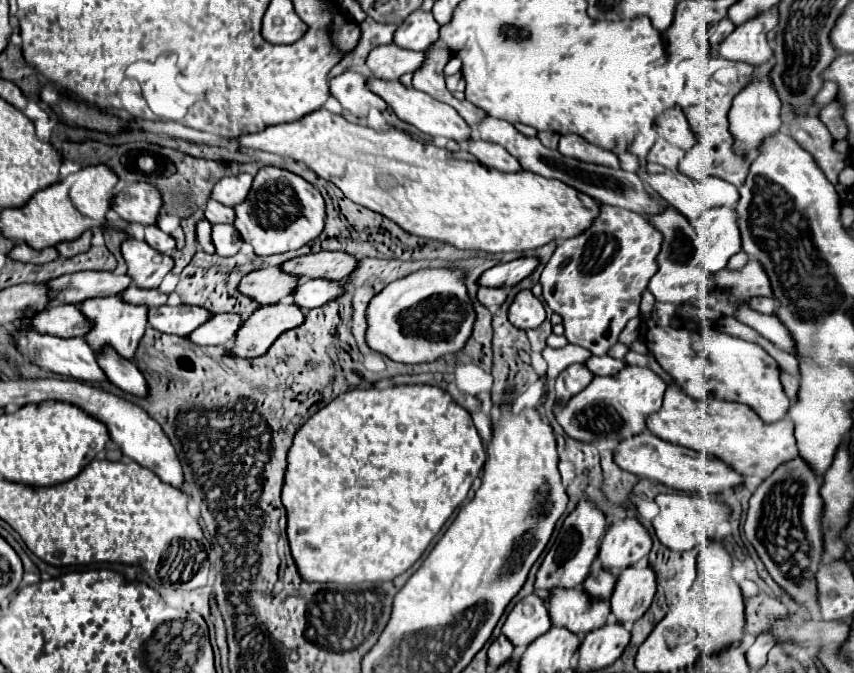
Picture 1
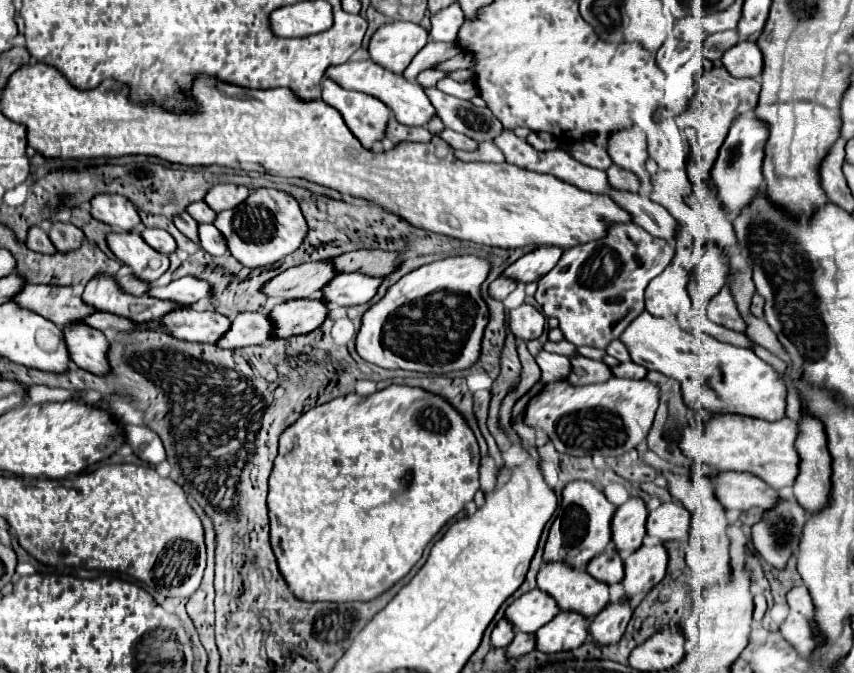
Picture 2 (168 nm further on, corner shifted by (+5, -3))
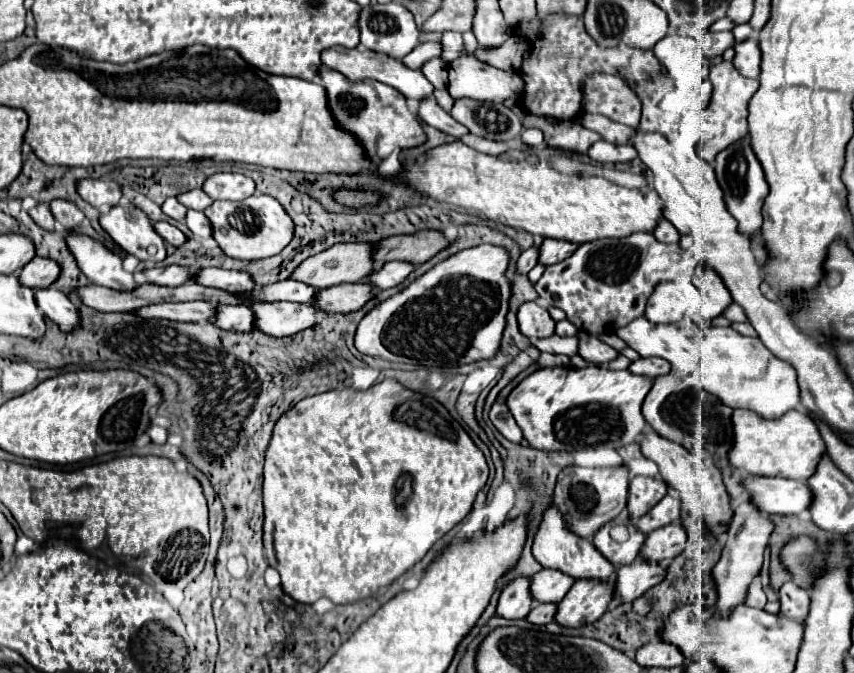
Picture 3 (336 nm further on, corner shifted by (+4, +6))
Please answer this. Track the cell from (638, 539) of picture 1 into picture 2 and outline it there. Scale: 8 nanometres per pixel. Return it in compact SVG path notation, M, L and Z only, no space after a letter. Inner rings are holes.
M630 498L612 518L612 544L620 554L630 554L642 546L646 534L646 506L640 498Z

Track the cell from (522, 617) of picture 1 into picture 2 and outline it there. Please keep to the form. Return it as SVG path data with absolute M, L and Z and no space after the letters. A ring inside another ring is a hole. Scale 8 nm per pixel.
M538 588L526 592L506 608L506 620L512 624L516 632L524 634L538 632L556 614L556 602L550 596L544 596L544 592L538 592Z

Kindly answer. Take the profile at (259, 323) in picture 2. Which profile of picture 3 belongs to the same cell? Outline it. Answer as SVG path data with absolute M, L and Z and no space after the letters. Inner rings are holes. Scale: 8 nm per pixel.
M277 301L277 303L257 303L253 305L257 311L257 329L265 331L273 337L295 335L303 329L317 325L321 309L313 303L291 303L291 301Z

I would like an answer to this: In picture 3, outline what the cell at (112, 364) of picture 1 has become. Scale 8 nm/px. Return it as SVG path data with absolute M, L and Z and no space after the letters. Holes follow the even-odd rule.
M37 289L35 301L37 307L49 319L53 319L61 331L71 331L73 327L77 327L77 307L65 293L57 289Z

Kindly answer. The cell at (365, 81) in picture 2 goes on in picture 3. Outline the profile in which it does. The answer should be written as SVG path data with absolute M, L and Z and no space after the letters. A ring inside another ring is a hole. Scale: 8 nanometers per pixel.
M329 47L329 49L323 49L321 63L327 65L329 69L341 71L347 79L353 79L353 81L375 79L375 81L381 81L385 85L391 85L393 89L401 91L407 99L421 101L421 99L433 95L433 85L425 79L425 75L421 71L409 69L399 59L393 59L393 57L383 55L383 53L375 53L375 51L369 51L369 49L367 51L357 51L357 49L345 49L345 47Z

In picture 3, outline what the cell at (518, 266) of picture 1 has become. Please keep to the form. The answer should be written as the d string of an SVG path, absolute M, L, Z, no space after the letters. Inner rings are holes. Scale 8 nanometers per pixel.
M545 239L541 249L541 259L539 263L543 265L553 265L559 263L563 259L567 259L579 245L577 243L565 243L565 241L557 241L557 239Z

